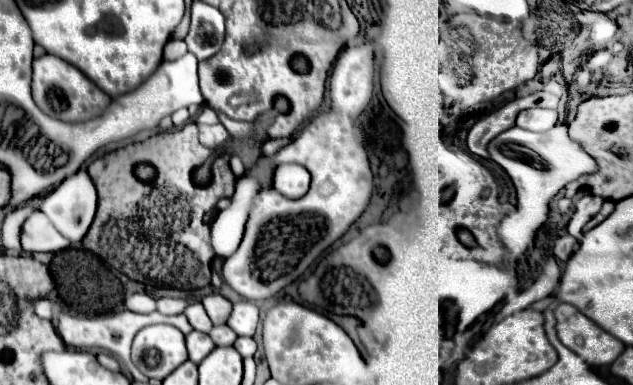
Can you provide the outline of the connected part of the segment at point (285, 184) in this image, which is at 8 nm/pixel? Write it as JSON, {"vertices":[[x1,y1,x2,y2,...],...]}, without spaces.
{"vertices":[[280,164,274,170,274,188,286,198,302,198,310,186,310,172,300,164]]}

